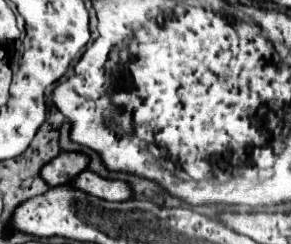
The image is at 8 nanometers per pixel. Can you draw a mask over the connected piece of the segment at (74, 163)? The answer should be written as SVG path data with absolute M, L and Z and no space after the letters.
M62 152L42 168L42 178L46 178L48 186L72 182L80 172L88 168L88 164L90 158L82 152Z

